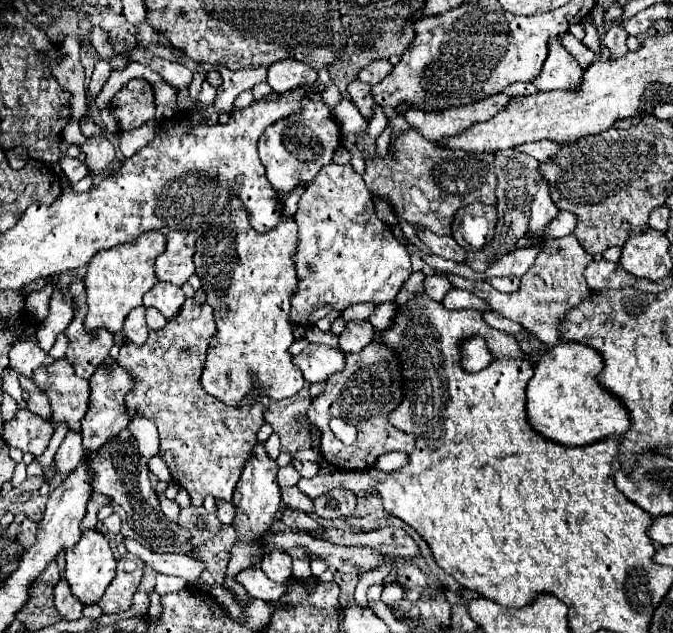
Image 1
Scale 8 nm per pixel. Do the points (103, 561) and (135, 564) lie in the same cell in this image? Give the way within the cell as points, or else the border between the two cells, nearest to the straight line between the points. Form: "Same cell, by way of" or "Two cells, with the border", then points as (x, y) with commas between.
Two cells, with the border (97, 604), (99, 599), (105, 594), (107, 587), (116, 577), (117, 559)

